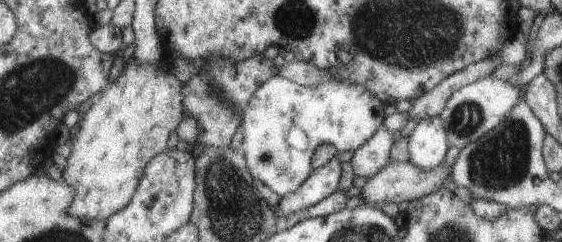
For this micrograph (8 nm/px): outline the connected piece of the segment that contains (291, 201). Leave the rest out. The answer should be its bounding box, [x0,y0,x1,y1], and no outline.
[276,155,340,222]

